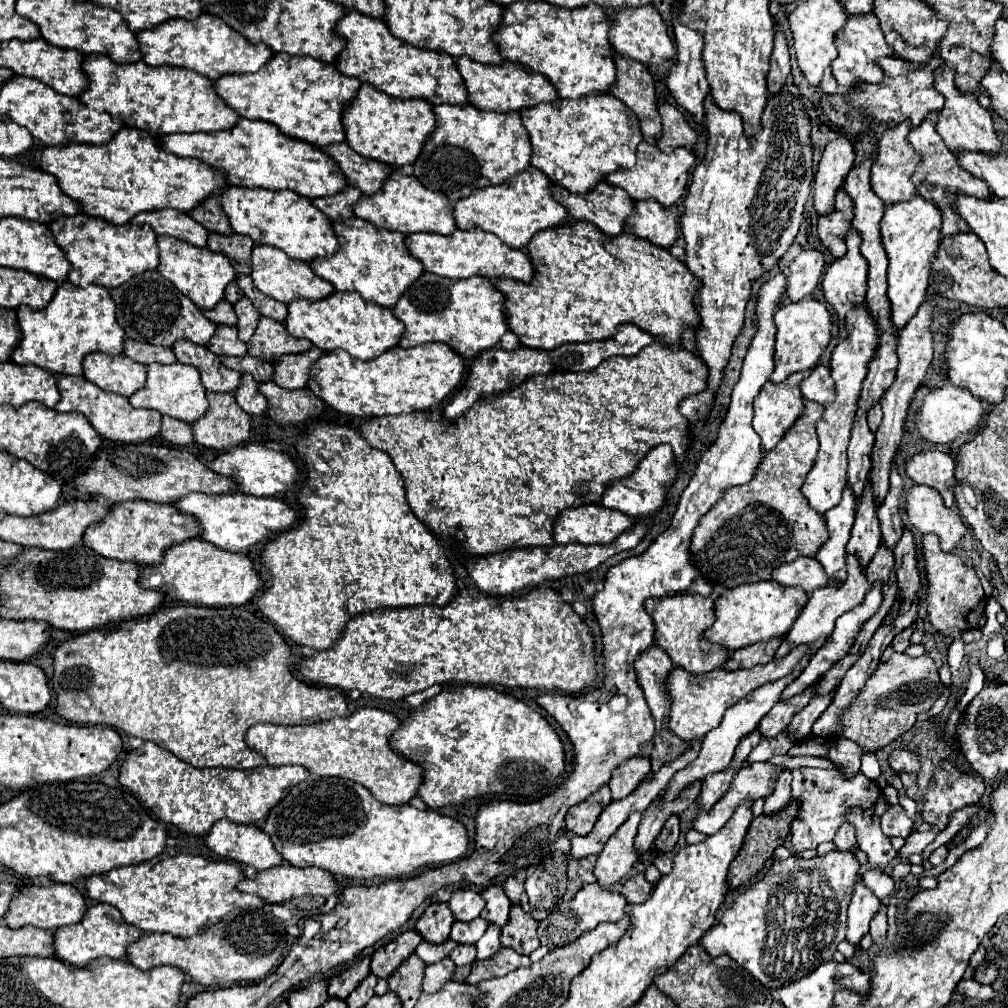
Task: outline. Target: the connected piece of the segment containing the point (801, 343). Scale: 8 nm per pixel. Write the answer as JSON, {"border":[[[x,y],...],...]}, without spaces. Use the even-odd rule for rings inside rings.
{"border":[[[803,298],[799,302],[787,302],[775,312],[777,344],[775,344],[775,372],[771,382],[783,382],[787,376],[813,368],[831,340],[833,320],[823,302],[815,298]]]}

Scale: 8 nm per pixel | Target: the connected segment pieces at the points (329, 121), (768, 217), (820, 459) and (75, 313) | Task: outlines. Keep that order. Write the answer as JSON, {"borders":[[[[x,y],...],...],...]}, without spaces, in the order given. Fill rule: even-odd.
{"borders":[[[[275,54],[255,74],[231,74],[219,82],[215,80],[215,90],[239,116],[273,122],[283,134],[317,148],[345,142],[343,108],[357,96],[359,88],[361,80],[341,74],[335,64],[291,54]]],[[[785,84],[781,92],[769,94],[763,116],[761,116],[761,130],[755,136],[745,136],[741,128],[741,116],[731,110],[717,108],[711,94],[707,94],[707,128],[709,128],[709,146],[705,160],[695,168],[693,182],[689,186],[685,198],[685,212],[681,216],[681,232],[685,236],[685,250],[687,250],[687,268],[703,280],[703,288],[695,294],[695,308],[701,316],[701,328],[697,334],[697,350],[703,362],[709,368],[709,386],[705,392],[685,398],[681,402],[681,412],[693,424],[693,434],[697,434],[703,426],[705,416],[709,414],[715,390],[719,388],[723,368],[727,366],[727,358],[731,354],[731,344],[743,326],[743,312],[745,304],[751,296],[751,284],[761,272],[771,270],[777,260],[787,252],[793,244],[801,220],[805,202],[809,198],[809,186],[813,182],[813,142],[811,142],[811,128],[813,122],[807,114],[807,108],[797,92],[795,84]],[[799,128],[805,130],[801,138]]],[[[859,304],[857,310],[853,310],[847,316],[847,338],[835,346],[833,356],[831,356],[831,376],[835,380],[837,398],[835,398],[835,404],[827,404],[823,420],[819,420],[819,424],[817,424],[817,436],[819,436],[821,448],[819,448],[815,464],[813,464],[811,472],[807,474],[807,480],[801,488],[801,492],[805,494],[809,504],[821,514],[839,502],[843,484],[847,484],[847,446],[849,446],[851,428],[853,428],[855,414],[857,414],[861,386],[867,376],[869,362],[877,354],[877,348],[879,348],[877,320],[865,304]]],[[[63,282],[53,300],[43,310],[31,310],[29,306],[21,306],[17,310],[19,328],[23,332],[23,340],[13,352],[15,364],[35,364],[53,374],[83,374],[83,358],[91,352],[105,352],[109,356],[117,356],[123,352],[125,330],[117,322],[117,306],[111,300],[111,294],[105,286],[91,284],[87,288],[79,288],[71,282]]]]}

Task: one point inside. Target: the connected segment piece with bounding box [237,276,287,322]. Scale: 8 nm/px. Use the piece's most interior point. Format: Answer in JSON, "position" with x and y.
{"position":[267,306]}

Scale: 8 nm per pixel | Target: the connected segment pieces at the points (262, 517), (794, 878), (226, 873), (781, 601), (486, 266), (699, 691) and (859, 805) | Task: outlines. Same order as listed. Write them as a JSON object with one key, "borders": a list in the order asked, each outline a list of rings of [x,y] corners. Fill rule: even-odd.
{"borders":[[[[191,492],[175,504],[181,512],[197,516],[203,532],[201,538],[231,552],[247,552],[251,546],[271,538],[273,534],[293,528],[297,522],[297,510],[281,498],[257,498],[243,492],[231,494],[203,494]]],[[[833,850],[811,860],[797,856],[775,860],[763,880],[739,892],[719,922],[705,932],[701,944],[711,956],[731,956],[763,986],[773,990],[783,988],[779,984],[783,976],[799,980],[811,974],[821,962],[833,960],[835,944],[845,940],[847,904],[851,902],[857,878],[859,862],[851,852]],[[795,954],[799,964],[793,966]],[[779,966],[783,966],[783,972],[779,972]]],[[[179,854],[173,858],[159,860],[155,866],[152,866],[150,862],[141,864],[144,866],[123,866],[123,868],[113,868],[107,874],[91,876],[85,884],[85,890],[93,900],[119,908],[127,924],[135,924],[143,932],[171,932],[179,938],[191,938],[207,930],[211,924],[217,924],[223,916],[227,916],[235,908],[235,902],[238,902],[238,908],[243,908],[243,910],[257,910],[267,904],[256,895],[237,890],[237,884],[245,880],[245,872],[237,862],[213,860],[213,858],[193,856],[193,854]]],[[[775,580],[741,584],[731,590],[725,590],[715,600],[715,624],[705,632],[707,640],[725,646],[727,650],[737,650],[755,642],[765,642],[773,638],[785,638],[797,620],[799,612],[805,608],[809,596],[803,588],[783,586]]],[[[455,230],[449,236],[443,234],[411,234],[405,238],[409,252],[421,260],[427,272],[445,278],[469,278],[469,276],[487,276],[491,280],[497,278],[513,278],[521,282],[531,282],[535,276],[535,268],[525,250],[517,250],[507,246],[495,234],[483,230]]],[[[797,646],[787,656],[779,658],[779,660],[759,664],[749,670],[735,670],[735,672],[727,672],[723,668],[717,668],[707,674],[693,676],[693,674],[685,672],[683,668],[673,668],[673,672],[669,676],[669,692],[673,698],[669,728],[675,730],[675,734],[681,736],[683,740],[689,740],[689,742],[693,738],[703,740],[707,736],[707,732],[721,722],[721,718],[729,706],[733,706],[735,702],[739,702],[741,698],[745,698],[753,690],[761,688],[763,684],[769,684],[769,682],[775,682],[779,678],[789,676],[809,650],[811,650],[811,646]]],[[[795,768],[791,772],[793,798],[799,806],[799,812],[791,822],[791,844],[795,852],[817,848],[821,842],[831,842],[839,832],[841,824],[851,824],[855,828],[859,848],[867,854],[873,866],[885,868],[893,862],[897,852],[879,826],[883,812],[887,812],[889,808],[889,802],[875,780],[867,778],[863,772],[857,772],[853,778],[847,778],[839,770],[821,768]]]]}

